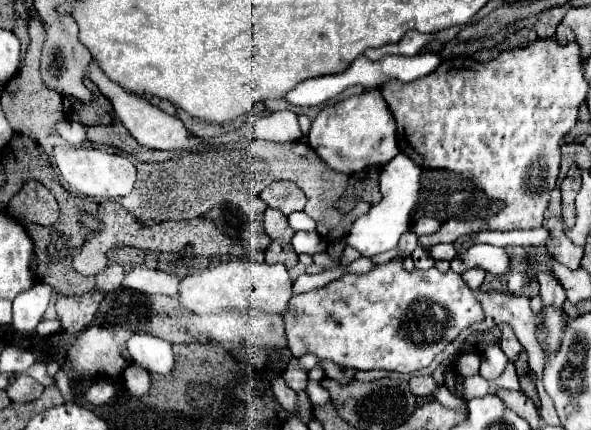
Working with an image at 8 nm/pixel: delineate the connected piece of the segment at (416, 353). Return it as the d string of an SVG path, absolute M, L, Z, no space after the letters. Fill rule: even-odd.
M406 232L404 236L401 236L398 243L400 254L398 254L396 258L388 260L386 264L378 264L378 266L374 266L370 272L360 274L360 276L356 276L356 274L344 274L344 276L340 276L338 280L326 284L324 288L318 288L318 290L312 290L312 292L294 296L294 298L290 300L290 304L288 304L288 312L284 314L284 316L286 316L286 336L288 336L288 344L290 344L292 356L294 356L294 358L300 358L300 356L304 356L304 354L314 354L314 356L318 356L320 360L332 360L332 362L336 362L336 364L340 364L340 366L356 368L356 370L396 370L396 372L416 372L416 370L420 370L420 368L430 366L432 358L434 358L436 354L440 354L440 352L446 348L448 342L452 342L452 340L454 340L464 328L468 328L470 324L482 320L482 308L480 308L480 304L478 304L474 292L462 282L460 274L456 274L456 272L442 274L442 272L438 272L436 268L426 270L426 272L422 272L422 270L406 272L406 270L402 268L404 255L407 255L404 253L412 253L412 249L416 249L418 245L417 236L414 236L412 232Z

